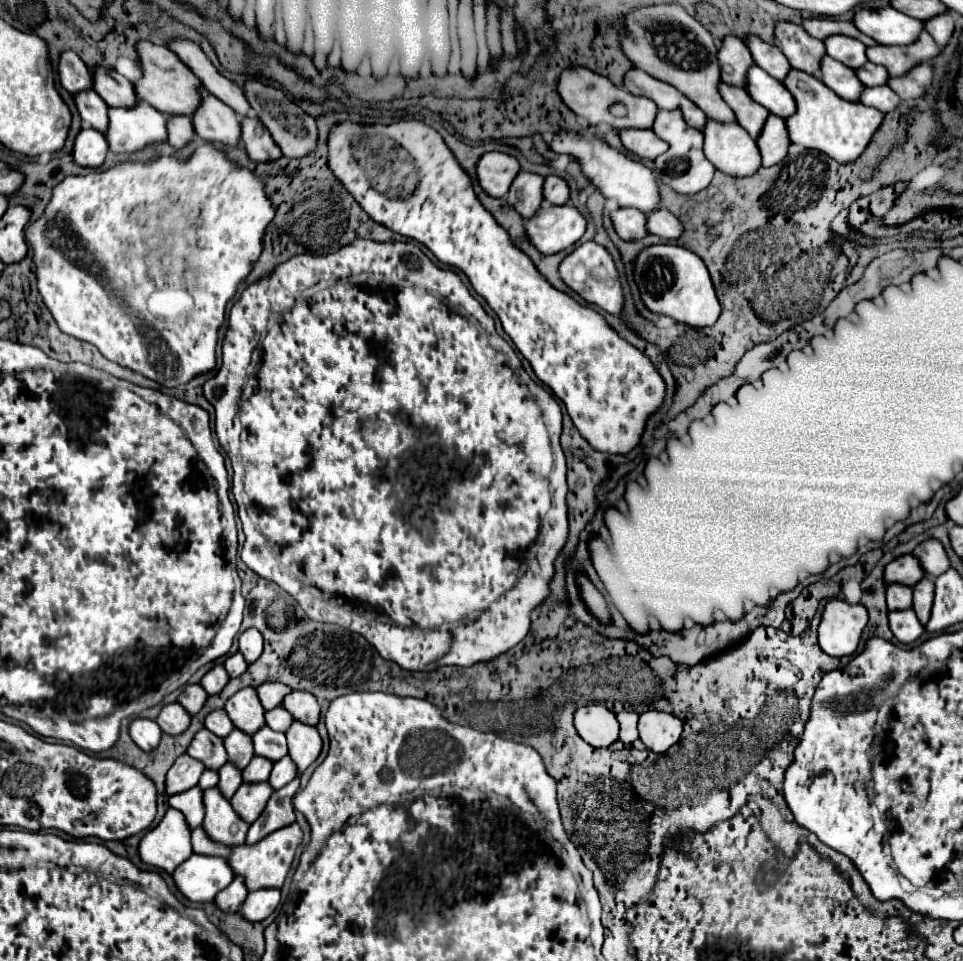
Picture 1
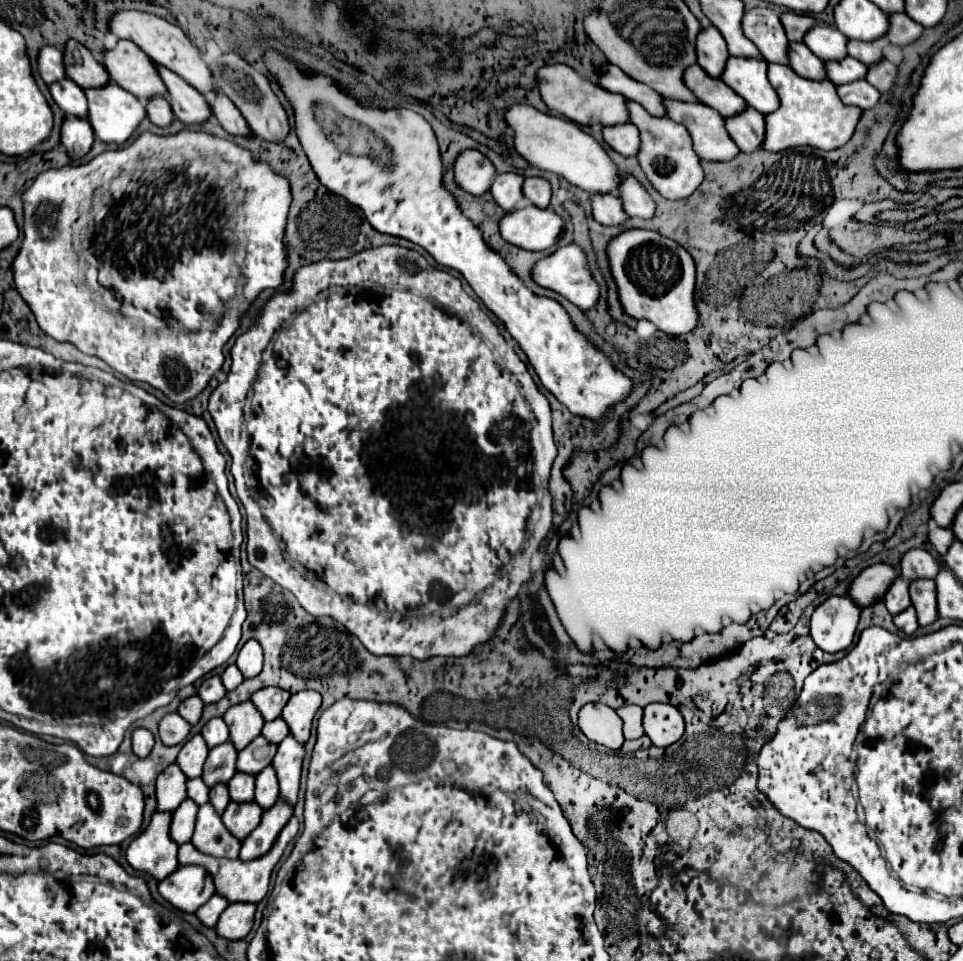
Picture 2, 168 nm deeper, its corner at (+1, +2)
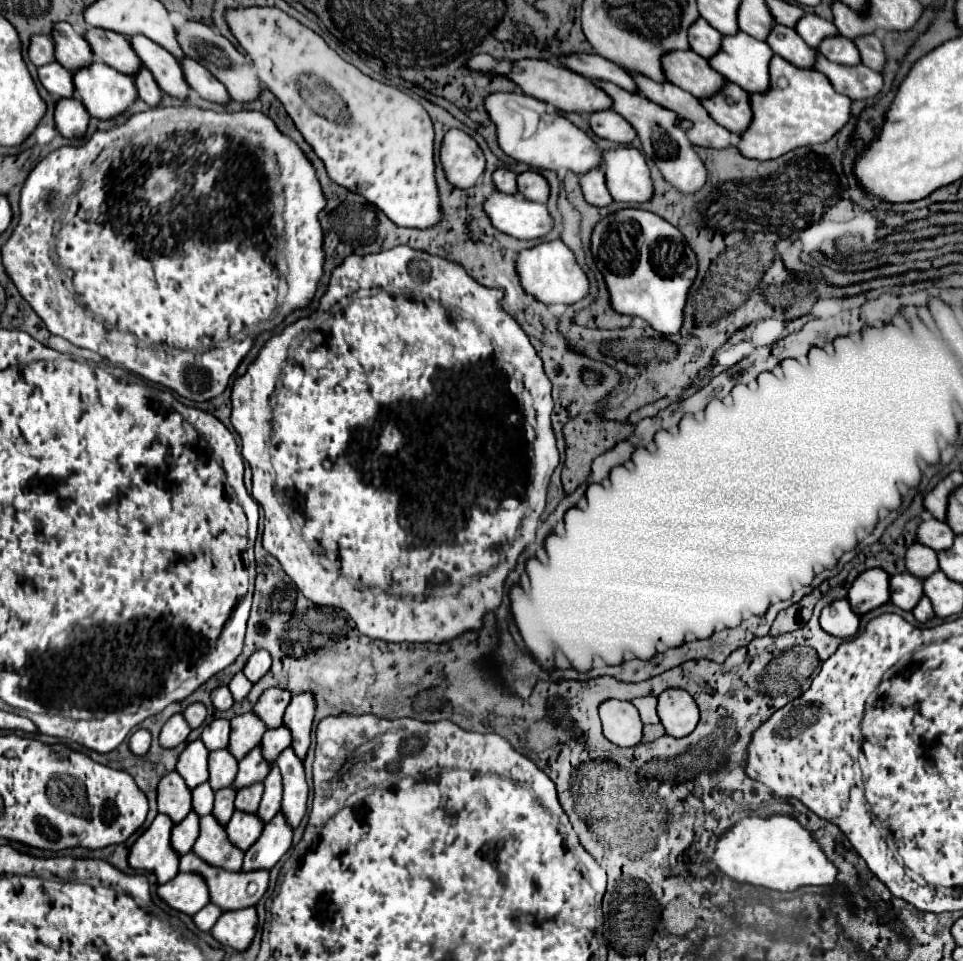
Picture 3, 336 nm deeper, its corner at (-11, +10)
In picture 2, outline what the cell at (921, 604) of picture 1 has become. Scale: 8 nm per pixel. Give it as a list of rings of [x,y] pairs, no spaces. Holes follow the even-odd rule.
[[[917,579],[909,587],[911,603],[917,609],[917,619],[921,627],[931,625],[937,619],[937,599],[935,599],[935,581]]]

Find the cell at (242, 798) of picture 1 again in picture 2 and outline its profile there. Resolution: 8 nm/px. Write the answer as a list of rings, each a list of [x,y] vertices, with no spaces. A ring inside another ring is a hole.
[[[229,803],[225,813],[221,815],[223,823],[231,829],[231,835],[235,835],[235,839],[243,841],[261,821],[261,807],[257,803]]]

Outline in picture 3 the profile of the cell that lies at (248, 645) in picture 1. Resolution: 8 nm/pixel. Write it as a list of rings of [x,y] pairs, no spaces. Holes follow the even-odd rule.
[[[257,649],[253,651],[253,655],[247,659],[247,665],[243,669],[243,673],[247,675],[249,681],[259,681],[267,671],[271,669],[271,655],[267,649]]]

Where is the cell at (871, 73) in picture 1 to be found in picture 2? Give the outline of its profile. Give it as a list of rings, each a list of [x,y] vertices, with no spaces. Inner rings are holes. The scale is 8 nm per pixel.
[[[845,57],[841,61],[825,61],[825,71],[827,71],[827,79],[835,85],[841,83],[851,83],[857,79],[863,79],[867,73],[867,65],[863,65],[857,59]]]

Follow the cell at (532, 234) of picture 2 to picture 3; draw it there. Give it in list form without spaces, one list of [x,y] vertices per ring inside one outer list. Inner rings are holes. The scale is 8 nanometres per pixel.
[[[493,191],[485,203],[487,215],[495,227],[515,239],[539,239],[553,231],[553,217],[547,207],[535,201],[519,199],[515,195],[505,195]]]

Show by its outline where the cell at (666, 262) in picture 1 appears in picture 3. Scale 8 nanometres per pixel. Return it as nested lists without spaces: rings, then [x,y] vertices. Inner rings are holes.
[[[623,209],[597,223],[591,251],[607,281],[615,311],[641,317],[663,335],[681,331],[687,295],[697,277],[697,257],[677,227],[651,211]]]

